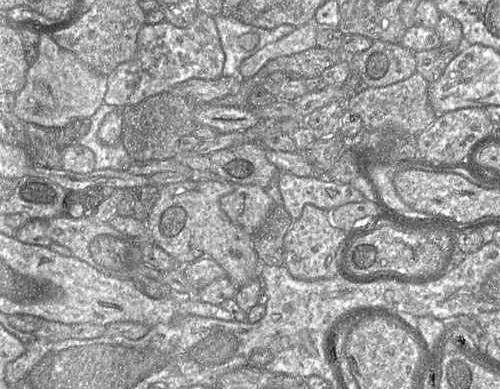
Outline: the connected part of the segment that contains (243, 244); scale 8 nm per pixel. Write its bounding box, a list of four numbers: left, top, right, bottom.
[146,180,260,288]

